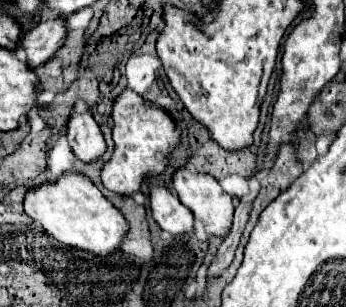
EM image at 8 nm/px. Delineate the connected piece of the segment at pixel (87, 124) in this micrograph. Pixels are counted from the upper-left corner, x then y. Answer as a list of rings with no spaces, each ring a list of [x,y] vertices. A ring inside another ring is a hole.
[[[73,108],[67,122],[67,138],[75,156],[83,162],[97,160],[105,152],[103,134],[89,108],[85,108],[83,112]]]

